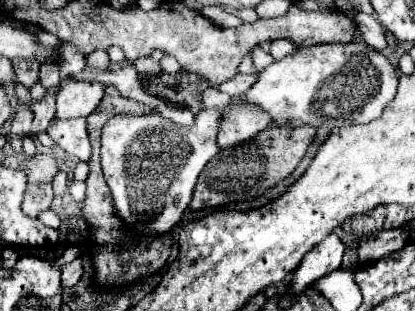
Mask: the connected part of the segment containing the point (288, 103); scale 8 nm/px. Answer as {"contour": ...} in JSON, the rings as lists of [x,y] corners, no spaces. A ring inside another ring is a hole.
{"contour":[[[329,43],[297,47],[291,55],[265,67],[257,83],[235,101],[261,107],[279,127],[303,125],[327,133],[333,127],[369,123],[381,115],[397,93],[397,69],[375,49],[363,43]]]}

